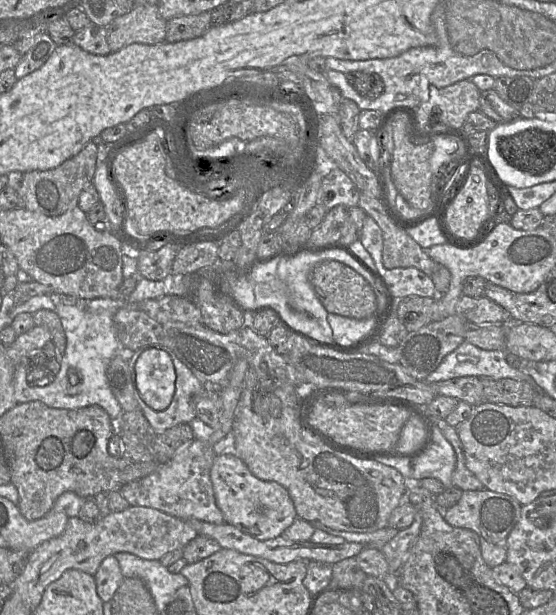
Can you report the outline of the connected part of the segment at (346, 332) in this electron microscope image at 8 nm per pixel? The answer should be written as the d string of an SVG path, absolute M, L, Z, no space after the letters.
M385 311L366 319L354 319L333 313L327 313L334 342L340 346L351 346L368 339L377 329Z

